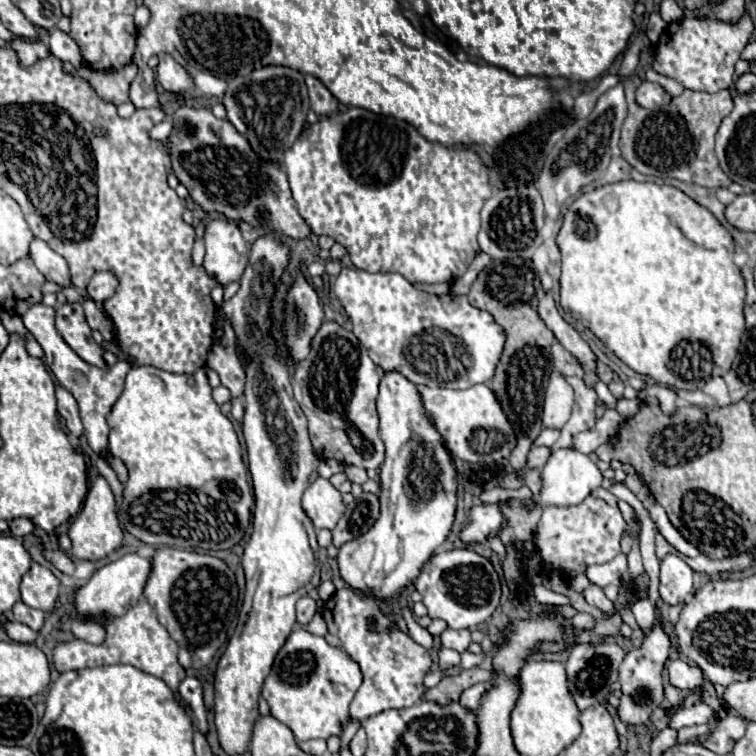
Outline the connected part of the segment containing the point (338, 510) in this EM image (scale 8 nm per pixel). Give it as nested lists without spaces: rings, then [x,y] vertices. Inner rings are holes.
[[[318,477],[302,497],[302,507],[316,529],[334,529],[344,513],[340,491],[328,479]]]

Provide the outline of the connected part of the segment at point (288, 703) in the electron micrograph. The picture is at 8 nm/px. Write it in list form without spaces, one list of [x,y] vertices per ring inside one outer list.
[[[298,627],[280,649],[264,681],[262,697],[270,705],[270,715],[288,725],[298,741],[328,739],[330,735],[340,735],[342,727],[350,721],[348,705],[360,685],[362,671],[346,651]]]

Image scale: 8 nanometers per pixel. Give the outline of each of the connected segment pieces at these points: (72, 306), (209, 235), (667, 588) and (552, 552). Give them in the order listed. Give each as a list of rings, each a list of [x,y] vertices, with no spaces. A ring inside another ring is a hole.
[[[66,303],[56,311],[56,329],[62,335],[62,339],[68,343],[70,349],[74,349],[86,363],[96,367],[108,367],[102,361],[102,349],[92,339],[90,327],[84,317],[84,309],[80,303]]]
[[[212,221],[206,225],[206,257],[204,269],[222,287],[240,281],[250,255],[250,245],[244,241],[236,223]]]
[[[666,555],[660,565],[660,599],[668,605],[680,605],[692,589],[694,571],[678,555]]]
[[[590,495],[576,507],[546,507],[538,521],[534,543],[548,571],[562,571],[574,579],[586,573],[588,565],[612,561],[620,553],[620,539],[626,533],[630,533],[630,525],[624,521],[620,509]]]

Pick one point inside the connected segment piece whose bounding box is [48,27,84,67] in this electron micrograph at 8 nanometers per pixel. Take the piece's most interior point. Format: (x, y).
(62, 45)

